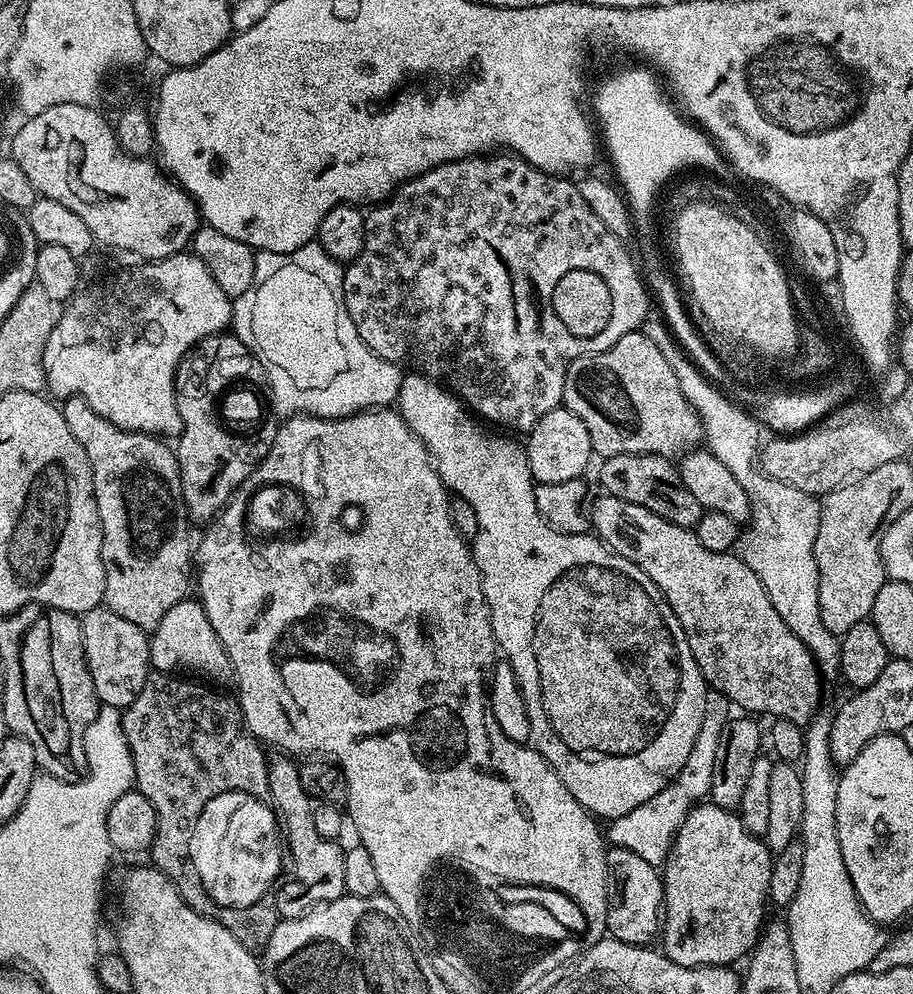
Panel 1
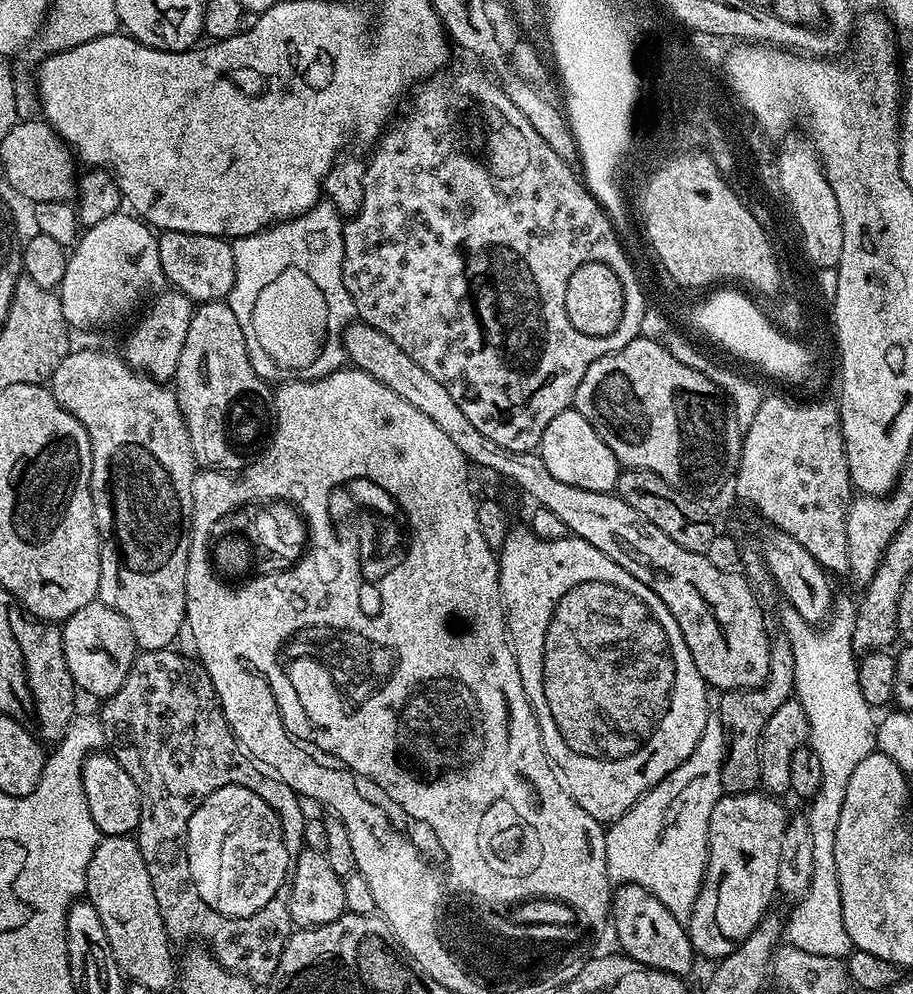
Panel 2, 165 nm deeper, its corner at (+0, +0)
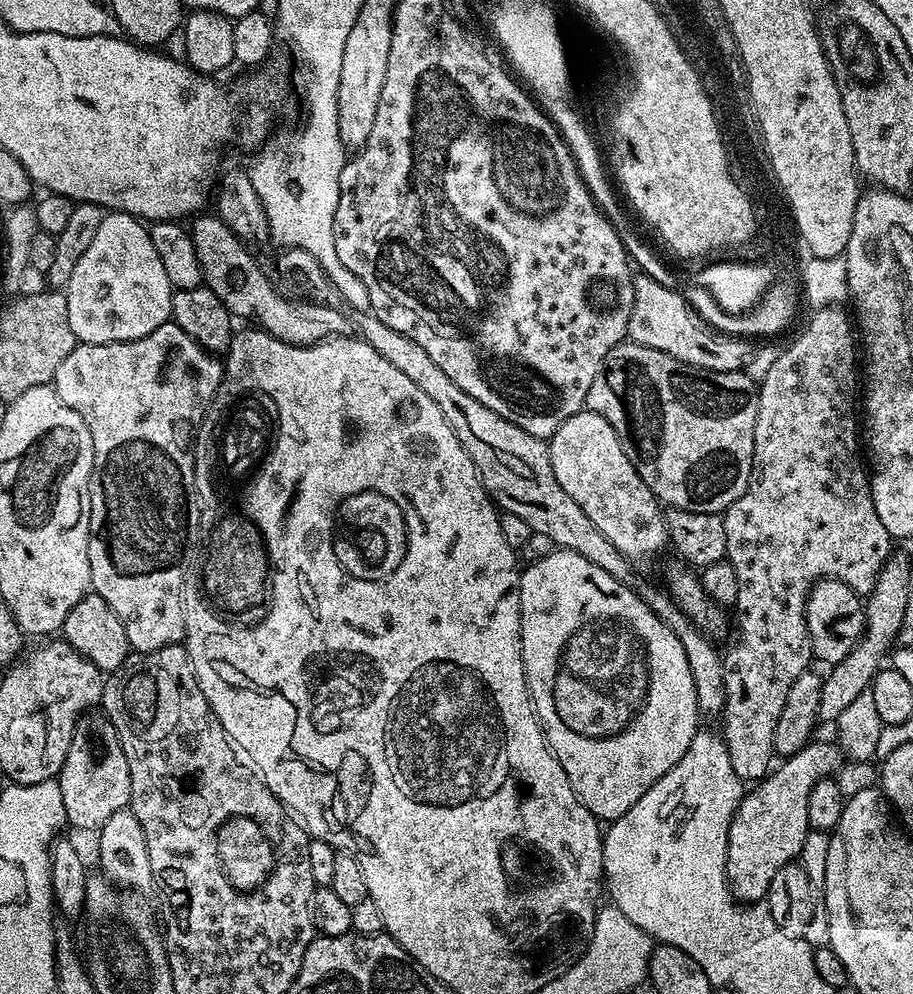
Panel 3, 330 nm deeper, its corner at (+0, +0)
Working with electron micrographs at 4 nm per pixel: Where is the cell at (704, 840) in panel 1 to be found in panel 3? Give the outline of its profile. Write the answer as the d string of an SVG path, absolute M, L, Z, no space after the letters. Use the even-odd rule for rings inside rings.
M810 742L787 758L781 759L763 780L753 783L740 799L738 810L730 822L728 835L728 886L740 902L760 902L767 897L770 881L782 866L799 857L809 834L806 805L810 790L821 778L828 778L842 761L835 743Z

